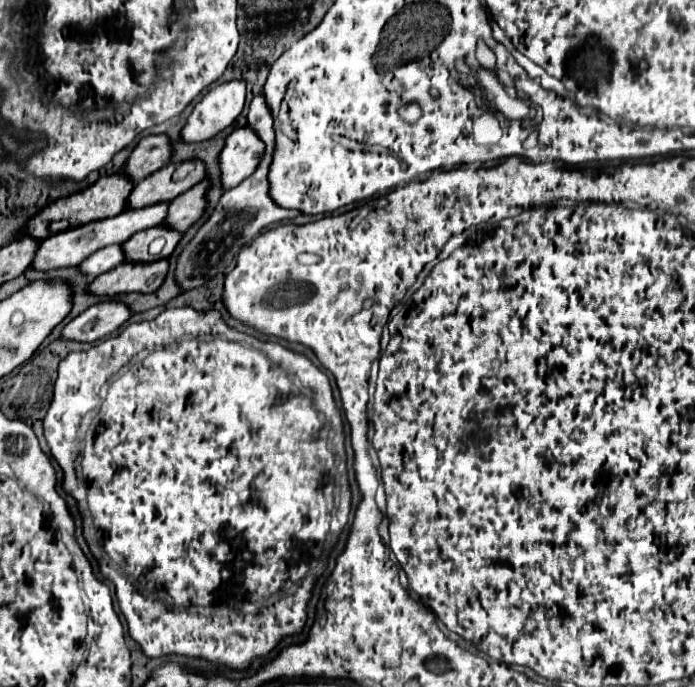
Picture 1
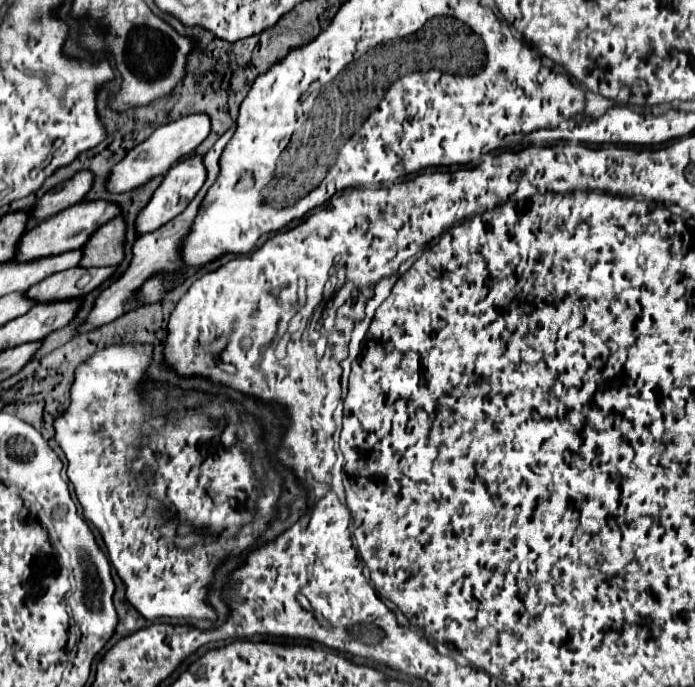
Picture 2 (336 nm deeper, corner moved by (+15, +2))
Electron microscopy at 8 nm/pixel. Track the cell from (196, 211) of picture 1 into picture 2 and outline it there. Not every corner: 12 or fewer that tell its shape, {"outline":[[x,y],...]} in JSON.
{"outline":[[114,217],[84,245],[80,267],[108,267],[124,259],[126,219]]}

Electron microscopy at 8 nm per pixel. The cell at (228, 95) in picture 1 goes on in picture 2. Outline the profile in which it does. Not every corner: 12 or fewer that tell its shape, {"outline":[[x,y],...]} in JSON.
{"outline":[[206,113],[158,127],[114,165],[112,193],[164,175],[210,133]]}

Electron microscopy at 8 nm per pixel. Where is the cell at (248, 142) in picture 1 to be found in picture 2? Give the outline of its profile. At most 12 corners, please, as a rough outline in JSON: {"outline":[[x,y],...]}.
{"outline":[[190,155],[166,173],[138,215],[140,235],[188,207],[206,181],[204,157]]}

